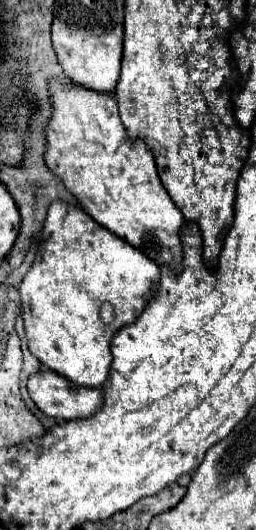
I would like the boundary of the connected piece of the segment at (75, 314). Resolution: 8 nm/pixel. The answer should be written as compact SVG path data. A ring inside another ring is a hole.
M54 201L50 205L42 227L42 259L30 267L30 271L20 283L22 317L28 347L42 361L42 365L50 369L42 369L28 379L30 397L44 415L62 421L72 421L92 417L96 411L102 409L104 397L98 387L102 387L110 375L110 341L122 327L138 319L138 315L144 311L150 297L154 297L158 289L160 265L156 261L148 259L136 247L128 245L112 231L98 225L82 209L64 201Z

